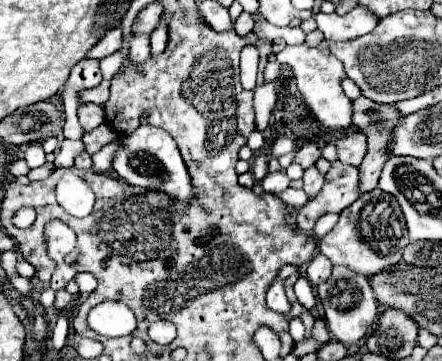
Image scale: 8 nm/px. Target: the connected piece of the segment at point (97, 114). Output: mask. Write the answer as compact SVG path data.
M80 104L78 108L78 118L80 118L80 124L86 132L94 130L96 126L100 126L102 122L106 122L104 118L104 108L102 106L96 106L96 104Z

